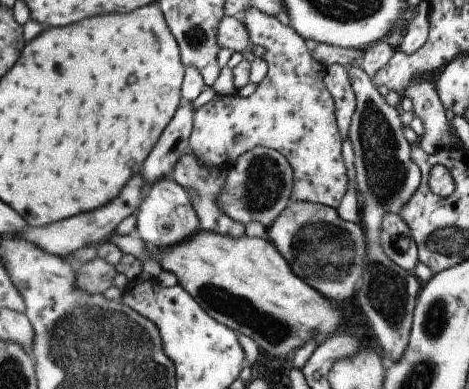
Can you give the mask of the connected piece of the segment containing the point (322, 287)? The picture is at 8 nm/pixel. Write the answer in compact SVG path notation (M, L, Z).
M295 201L271 221L265 239L269 239L277 253L285 259L293 275L321 295L333 295L333 301L337 303L355 295L365 265L365 239L361 225L341 221L329 207Z

